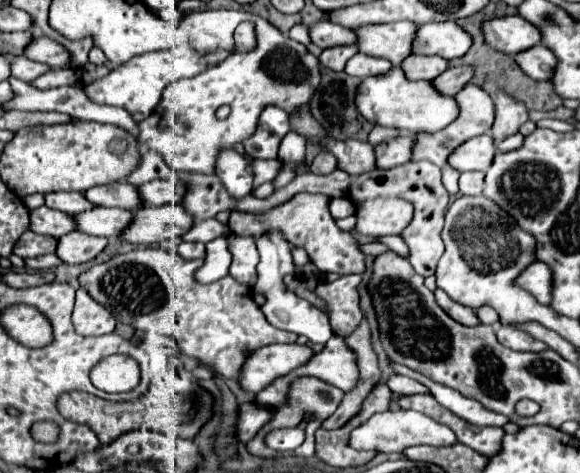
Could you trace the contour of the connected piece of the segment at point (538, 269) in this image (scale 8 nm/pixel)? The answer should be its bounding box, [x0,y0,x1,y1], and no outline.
[516,262,552,304]

